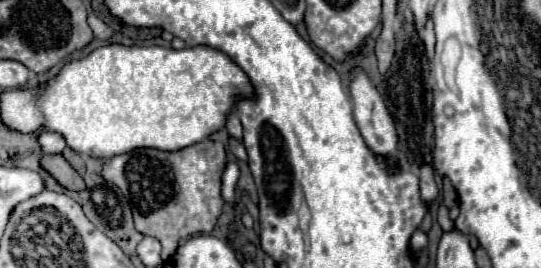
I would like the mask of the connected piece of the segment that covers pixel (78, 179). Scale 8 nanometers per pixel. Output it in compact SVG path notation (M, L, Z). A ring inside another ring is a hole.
M45 155L41 159L41 165L67 189L71 191L83 191L87 189L85 187L85 181L83 177L71 167L71 163L63 157L63 155Z

